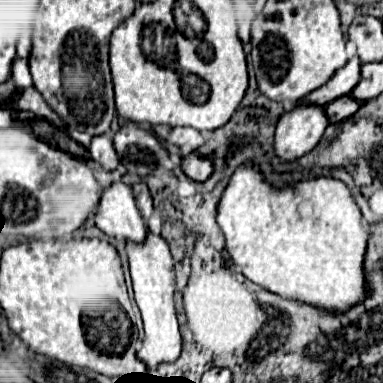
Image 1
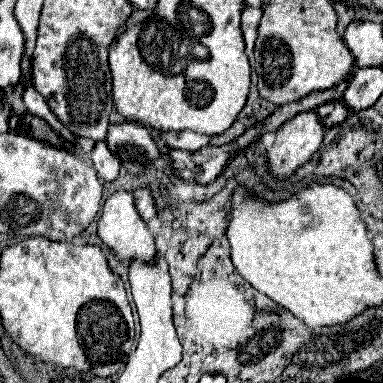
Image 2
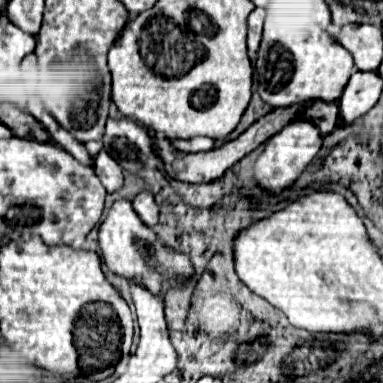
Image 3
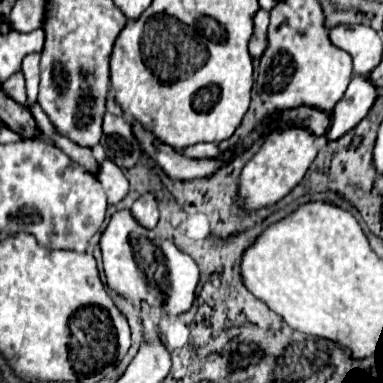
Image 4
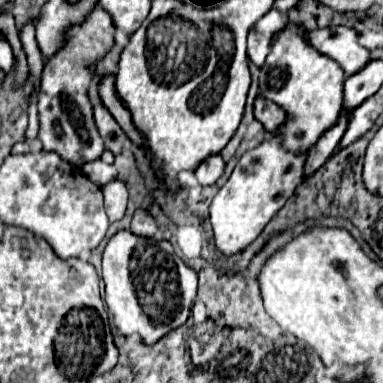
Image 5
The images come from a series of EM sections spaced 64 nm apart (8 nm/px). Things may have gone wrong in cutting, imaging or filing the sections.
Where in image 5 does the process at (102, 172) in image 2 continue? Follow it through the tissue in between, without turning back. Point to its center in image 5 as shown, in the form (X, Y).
(116, 195)

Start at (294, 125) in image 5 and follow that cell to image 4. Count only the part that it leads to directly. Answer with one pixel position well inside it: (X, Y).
(300, 68)

